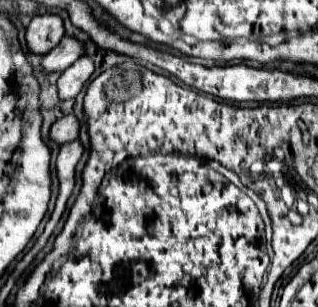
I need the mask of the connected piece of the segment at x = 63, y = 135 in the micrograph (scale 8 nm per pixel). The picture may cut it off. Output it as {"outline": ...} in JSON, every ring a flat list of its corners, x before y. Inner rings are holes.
{"outline":[[64,115,60,117,52,129,50,129,50,137,58,143,58,145,64,145,72,139,78,139,78,133,80,133,80,121,74,117,74,115]]}

